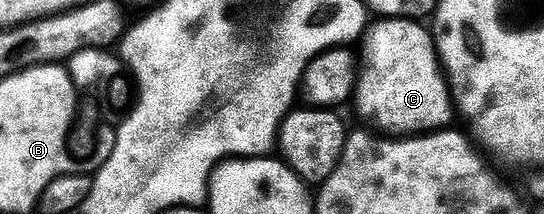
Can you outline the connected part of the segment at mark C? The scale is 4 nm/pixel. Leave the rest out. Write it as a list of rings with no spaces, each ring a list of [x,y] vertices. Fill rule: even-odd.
[[[380,18],[373,21],[368,29],[364,31],[362,44],[364,44],[364,58],[362,54],[362,73],[359,75],[356,83],[356,92],[354,95],[354,107],[365,118],[369,127],[375,128],[377,131],[383,132],[388,136],[419,136],[429,132],[439,132],[445,128],[451,127],[452,114],[454,118],[454,99],[450,89],[450,83],[442,69],[440,55],[436,53],[436,39],[433,31],[424,27],[423,21],[415,18]]]

